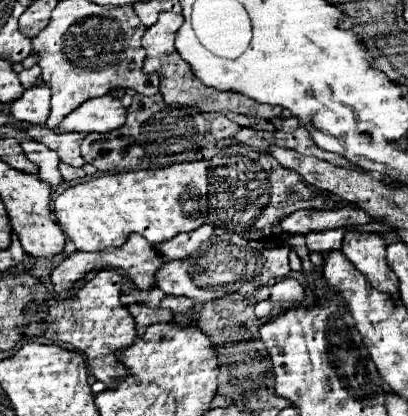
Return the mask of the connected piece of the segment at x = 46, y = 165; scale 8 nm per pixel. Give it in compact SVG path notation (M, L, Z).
M22 140L20 142L22 144L22 148L24 148L24 154L28 156L28 160L32 160L40 170L38 170L38 176L44 180L44 182L48 182L50 186L56 186L56 184L60 184L62 182L62 178L60 178L60 172L58 172L58 156L50 150L50 148L46 148L44 144L40 144L40 142L36 142L36 140Z

